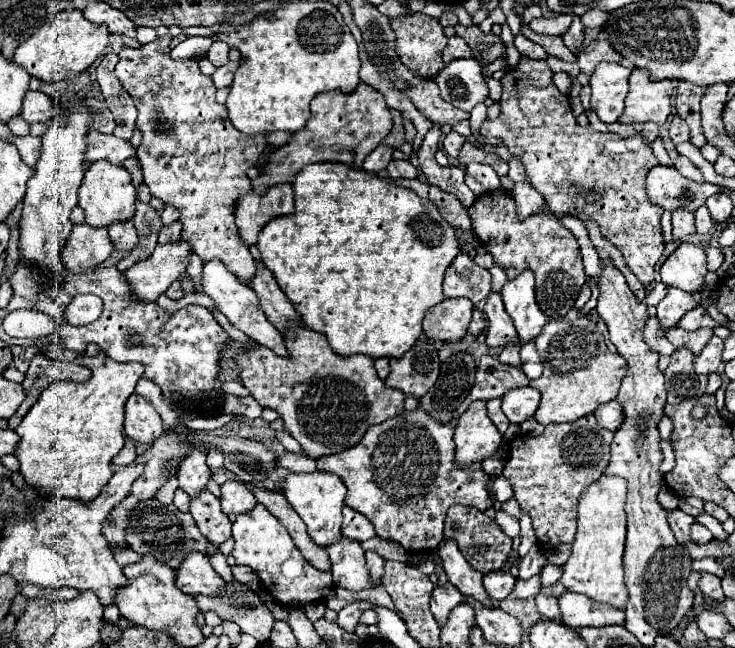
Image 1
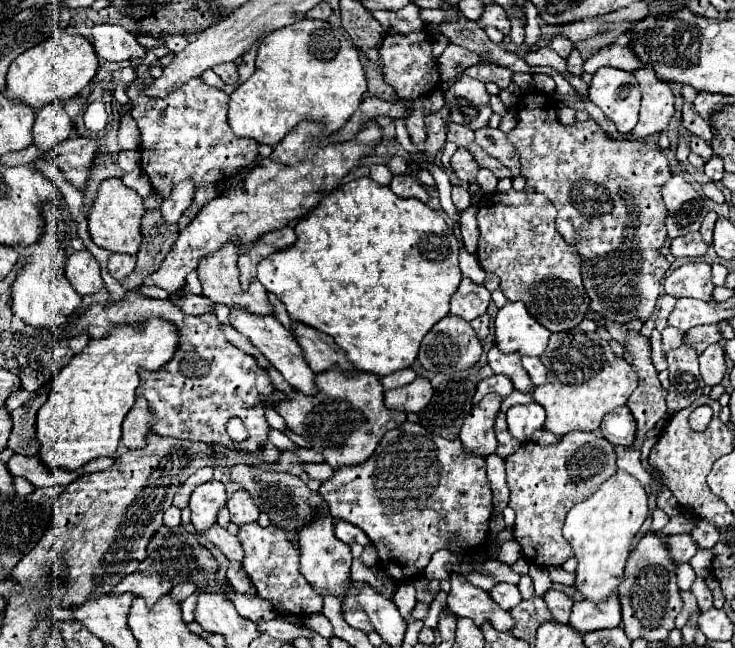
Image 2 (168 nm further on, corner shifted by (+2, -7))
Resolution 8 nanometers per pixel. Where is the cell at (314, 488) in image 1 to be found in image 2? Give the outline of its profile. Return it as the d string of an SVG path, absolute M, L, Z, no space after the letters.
M321 512L315 516L313 522L309 522L299 532L299 548L301 548L301 574L307 578L307 582L321 594L333 594L339 600L347 594L349 588L349 576L351 576L351 550L347 544L339 542L333 532L333 518L329 512Z

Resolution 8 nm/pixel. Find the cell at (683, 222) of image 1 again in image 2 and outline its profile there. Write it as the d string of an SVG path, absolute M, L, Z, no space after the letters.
M699 232L685 234L671 242L671 254L675 258L701 258L701 256L705 256L707 248L709 248L709 244L703 242Z

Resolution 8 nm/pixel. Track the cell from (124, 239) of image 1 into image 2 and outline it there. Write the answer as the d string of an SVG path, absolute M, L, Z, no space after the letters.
M127 254L109 256L109 274L115 280L123 280L127 274L131 274L133 268L135 268L135 256L127 256Z

